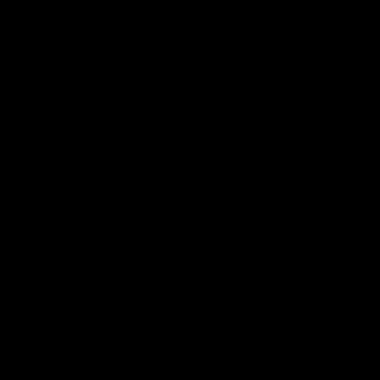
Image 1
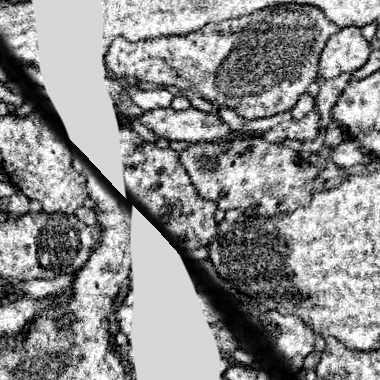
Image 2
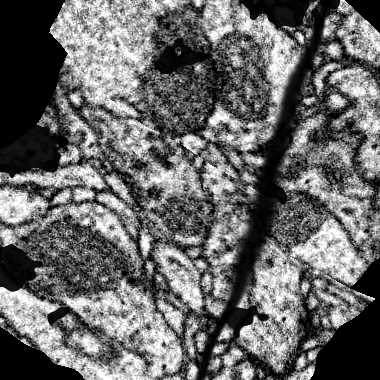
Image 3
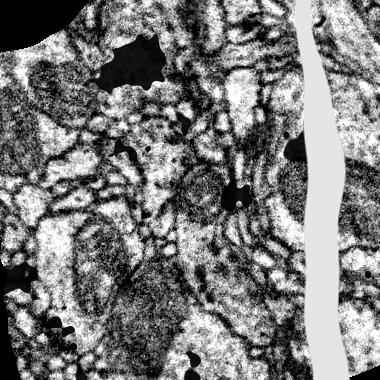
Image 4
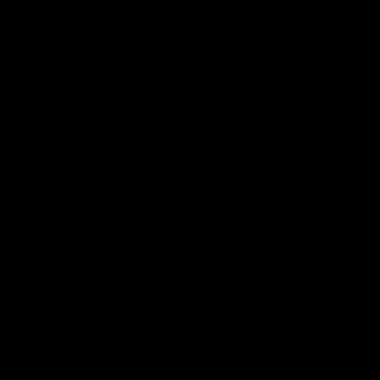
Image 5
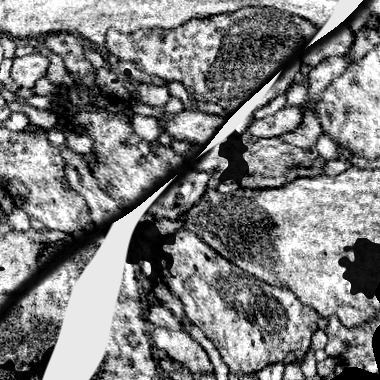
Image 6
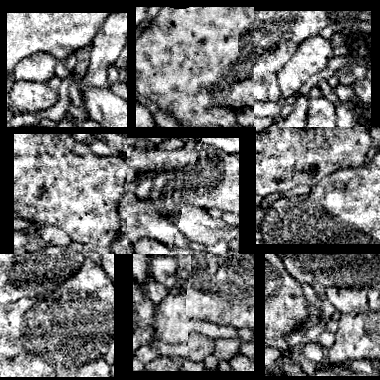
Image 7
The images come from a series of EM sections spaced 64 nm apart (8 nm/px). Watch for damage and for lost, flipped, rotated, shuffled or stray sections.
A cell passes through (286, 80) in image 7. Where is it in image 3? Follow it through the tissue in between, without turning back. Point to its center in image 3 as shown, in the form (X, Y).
(13, 204)

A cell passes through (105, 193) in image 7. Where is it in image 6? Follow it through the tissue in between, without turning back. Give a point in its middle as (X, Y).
(29, 168)

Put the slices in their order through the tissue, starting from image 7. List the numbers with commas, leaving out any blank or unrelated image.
7, 4, 3, 2, 6

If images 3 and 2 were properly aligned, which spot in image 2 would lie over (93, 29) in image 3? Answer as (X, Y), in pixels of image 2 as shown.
(373, 242)

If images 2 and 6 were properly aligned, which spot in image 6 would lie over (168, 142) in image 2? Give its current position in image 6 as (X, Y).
(169, 143)

